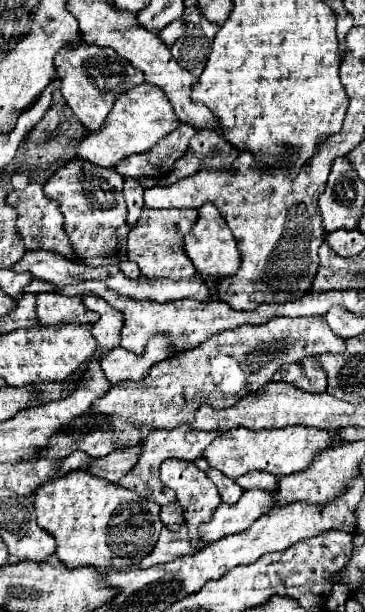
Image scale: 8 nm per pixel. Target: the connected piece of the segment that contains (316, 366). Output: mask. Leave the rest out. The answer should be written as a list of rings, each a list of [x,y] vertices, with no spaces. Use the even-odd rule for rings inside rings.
[[[305,357],[299,363],[283,365],[275,373],[273,381],[291,383],[299,389],[305,389],[307,393],[325,393],[325,389],[327,389],[327,377],[325,377],[325,371],[321,369],[321,363],[317,361],[317,357]]]

